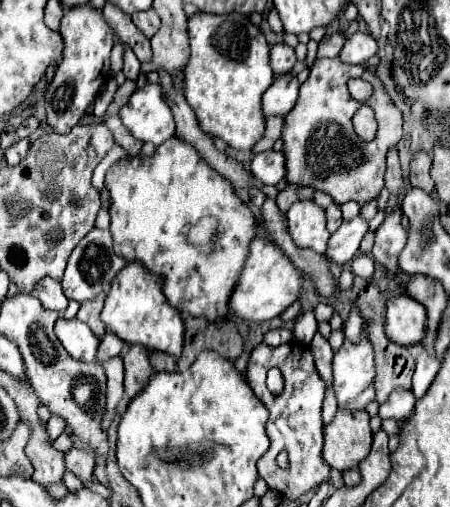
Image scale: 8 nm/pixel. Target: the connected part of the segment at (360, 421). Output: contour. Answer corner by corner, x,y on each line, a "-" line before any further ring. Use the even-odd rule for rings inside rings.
337,411
335,419
325,425
325,447
323,447
323,459
337,471
347,471
359,465
361,459
365,459
371,451
373,443
373,431
369,427
369,413
367,411
357,411
353,415
351,411

